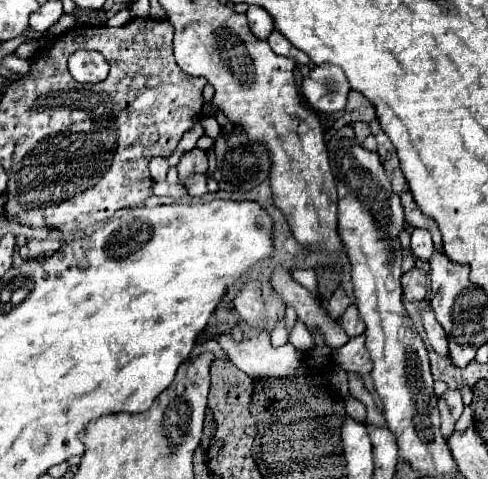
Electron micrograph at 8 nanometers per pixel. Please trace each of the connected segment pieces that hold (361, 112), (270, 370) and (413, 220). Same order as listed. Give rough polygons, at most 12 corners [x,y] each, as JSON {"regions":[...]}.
{"regions":[[[351,91],[343,123],[373,121],[375,107],[359,91]],[[261,333],[219,345],[253,379],[293,377],[303,353]],[[409,189],[401,193],[405,221],[431,231],[441,249],[441,233],[435,219],[423,215]]]}

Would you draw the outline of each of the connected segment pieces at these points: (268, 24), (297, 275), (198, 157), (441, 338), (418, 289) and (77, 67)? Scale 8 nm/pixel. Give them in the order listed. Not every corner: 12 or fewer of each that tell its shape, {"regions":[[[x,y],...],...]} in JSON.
{"regions":[[[251,5],[245,15],[251,33],[265,41],[273,19],[265,9]],[[295,269],[293,279],[317,297],[317,277],[313,269]],[[191,149],[177,165],[179,177],[207,173],[207,153]],[[429,309],[423,325],[431,347],[447,357],[447,337]],[[421,269],[403,273],[407,301],[423,301],[427,275]],[[97,51],[69,57],[69,73],[79,83],[99,83],[109,65]]]}

